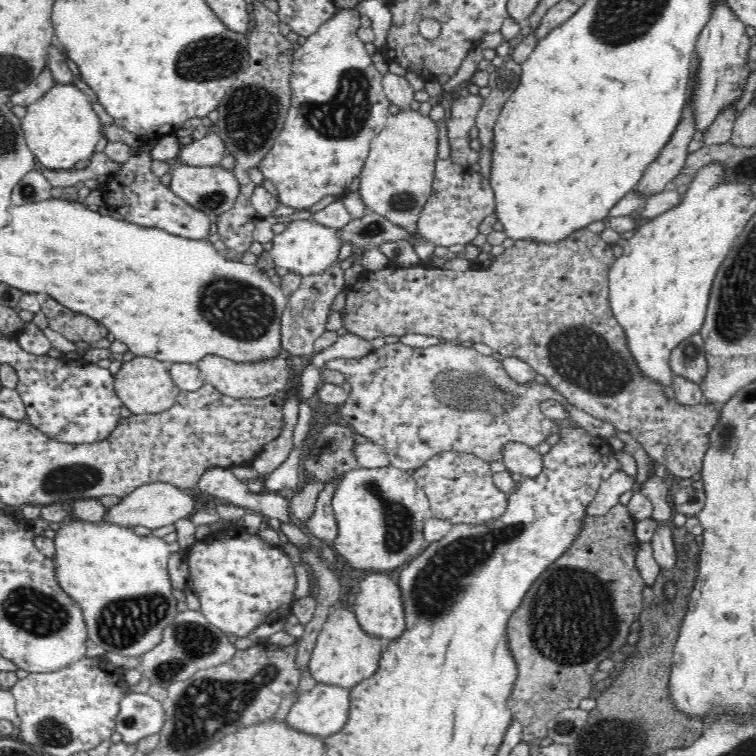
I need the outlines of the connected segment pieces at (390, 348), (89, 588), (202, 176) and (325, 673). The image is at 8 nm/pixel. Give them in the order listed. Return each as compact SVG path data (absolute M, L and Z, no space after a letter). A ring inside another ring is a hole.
M398 341L385 343L361 357L332 357L324 368L340 372L350 384L346 400L338 406L342 423L354 433L378 444L389 456L389 464L408 471L420 466L427 458L442 451L468 453L488 463L503 460L502 450L506 443L518 442L535 447L550 436L562 430L558 419L541 415L540 404L546 401L559 403L565 410L569 422L587 432L590 436L616 436L616 428L586 414L583 410L568 404L547 383L539 384L536 380L526 385L514 382L492 356L466 348L462 343L447 342L428 348L412 348Z
M80 522L62 524L53 538L54 552L51 556L55 582L75 604L84 618L87 639L102 646L106 652L124 656L144 655L162 642L164 628L181 607L172 592L168 575L168 558L180 550L178 541L166 542L150 535L136 535L132 529L120 528L113 524Z
M180 165L168 174L170 184L167 185L180 200L189 204L192 208L214 216L227 211L237 197L238 183L231 170L221 165L208 166L208 168L194 168L193 166Z
M332 608L327 612L322 628L316 635L308 661L308 674L312 676L312 680L318 682L317 684L349 689L377 669L382 648L382 640L371 638L359 630L350 610Z

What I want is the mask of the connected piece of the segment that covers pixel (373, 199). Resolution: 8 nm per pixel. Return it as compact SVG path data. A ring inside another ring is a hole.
M410 108L389 116L386 126L370 141L368 156L358 175L358 196L360 202L372 213L383 216L388 222L400 227L407 240L414 244L417 238L415 220L419 210L429 195L431 178L434 176L434 163L438 159L438 130L429 115L422 115Z

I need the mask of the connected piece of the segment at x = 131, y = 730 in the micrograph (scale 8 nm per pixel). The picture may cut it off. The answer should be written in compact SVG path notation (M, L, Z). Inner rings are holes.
M131 692L122 697L115 719L115 731L122 743L135 744L162 730L165 724L163 703L142 692Z

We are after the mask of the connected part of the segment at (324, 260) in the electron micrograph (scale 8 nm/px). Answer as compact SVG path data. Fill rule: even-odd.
M292 220L286 223L286 229L272 240L270 258L276 267L285 272L302 277L322 274L326 268L338 266L337 262L342 243L336 237L336 230L328 229L312 220Z

